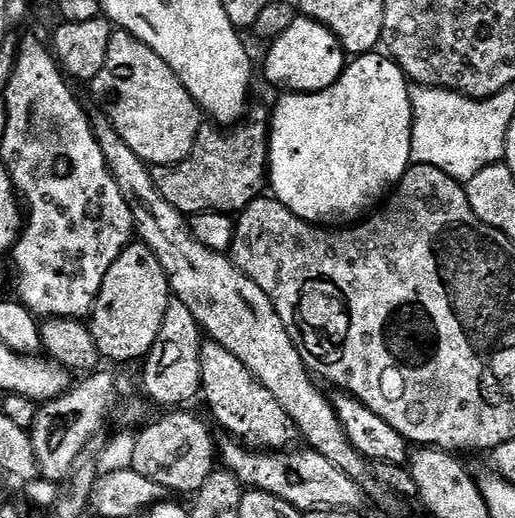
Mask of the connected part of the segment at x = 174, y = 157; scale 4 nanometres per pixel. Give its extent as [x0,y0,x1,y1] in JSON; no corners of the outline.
[90,30,202,166]

